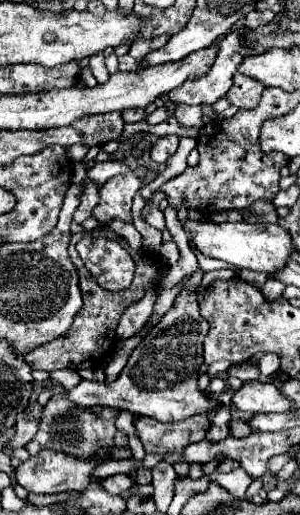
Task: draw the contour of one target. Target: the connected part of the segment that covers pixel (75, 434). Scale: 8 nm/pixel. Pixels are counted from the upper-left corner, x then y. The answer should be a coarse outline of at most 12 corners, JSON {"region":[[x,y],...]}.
{"region":[[63,391],[43,407],[31,455],[55,449],[89,457],[99,445],[113,459],[117,409],[71,405]]}

